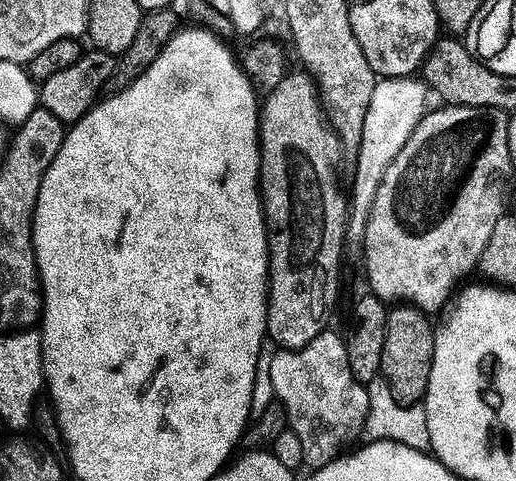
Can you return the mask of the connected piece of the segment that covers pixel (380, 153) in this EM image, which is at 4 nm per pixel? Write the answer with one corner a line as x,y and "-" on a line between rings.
419,78
378,81
365,116
364,137
361,138
357,157
359,165
355,168
355,189
350,189
349,192
349,236
352,241
362,241
367,235
367,223
371,217
373,202
377,198
377,190
381,190
381,182
389,166
393,166
397,154
405,150
409,138
427,117
427,95
429,89

